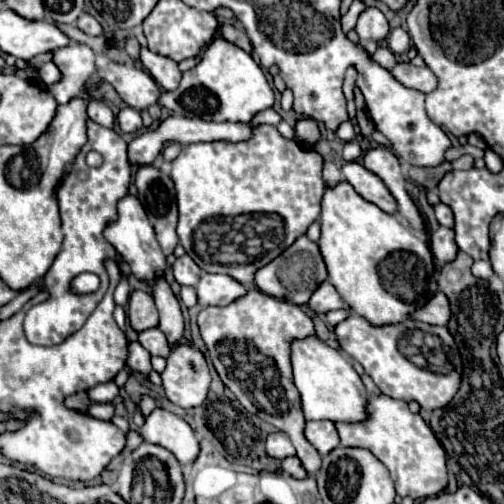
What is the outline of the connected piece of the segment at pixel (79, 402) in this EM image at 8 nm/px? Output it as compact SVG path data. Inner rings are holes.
M85 392L75 394L75 396L67 396L67 398L65 398L65 406L67 406L67 408L73 408L73 410L85 408L85 406L87 406L87 402L89 402L89 398L87 398L87 394L85 394Z

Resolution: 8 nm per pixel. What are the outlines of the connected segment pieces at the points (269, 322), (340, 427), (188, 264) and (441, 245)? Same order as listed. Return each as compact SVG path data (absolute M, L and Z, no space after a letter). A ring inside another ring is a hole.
M249 288L247 296L231 302L229 306L203 308L199 312L197 324L207 346L209 360L223 384L237 396L247 412L285 432L297 448L297 456L303 462L307 474L315 474L321 466L321 460L317 450L303 434L305 416L291 370L291 342L315 336L311 318L301 310L301 306L293 302L285 302L281 298L267 296L257 288ZM277 326L287 326L287 332L279 332Z
M385 394L375 398L369 396L367 410L369 418L365 422L335 424L341 444L371 450L375 458L383 462L391 472L397 494L401 498L409 496L413 500L419 500L443 494L443 490L447 488L447 456L427 422L419 414L413 414L405 400L395 400Z
M183 254L181 258L175 260L173 274L175 274L175 280L181 286L195 286L199 282L199 278L201 278L201 270L199 270L199 266L193 262L193 258L189 254Z
M439 226L435 232L431 232L431 236L429 236L429 244L431 244L431 252L433 252L433 256L435 256L441 264L453 260L455 254L457 254L457 246L455 246L453 230L451 230L451 228Z

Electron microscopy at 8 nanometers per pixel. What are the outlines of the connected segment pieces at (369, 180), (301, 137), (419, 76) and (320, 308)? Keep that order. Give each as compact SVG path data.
M347 162L343 168L343 178L369 202L377 204L383 212L397 214L397 202L393 194L387 190L383 180L377 174L371 174L363 164L359 162Z
M299 120L297 126L295 126L295 136L301 144L307 144L307 146L315 146L315 142L319 140L319 128L317 128L317 122L315 120Z
M399 62L395 68L391 68L391 74L403 86L419 92L431 92L437 86L437 78L429 68L417 68L409 62Z
M321 282L319 288L311 294L311 298L309 298L307 304L317 314L325 314L329 310L345 308L345 302L341 300L341 296L337 294L337 290L335 290L335 286L331 282Z

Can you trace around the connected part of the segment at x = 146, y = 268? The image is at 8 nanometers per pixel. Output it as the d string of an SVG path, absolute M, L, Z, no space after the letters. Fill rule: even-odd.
M125 196L119 200L117 210L119 210L119 218L105 228L105 232L103 232L105 238L115 246L115 250L121 254L121 258L127 260L127 264L131 266L131 272L141 282L153 282L155 278L165 276L165 270L169 264L167 264L163 250L159 250L155 230L153 230L151 222L147 220L147 214L145 214L141 202L135 196Z

